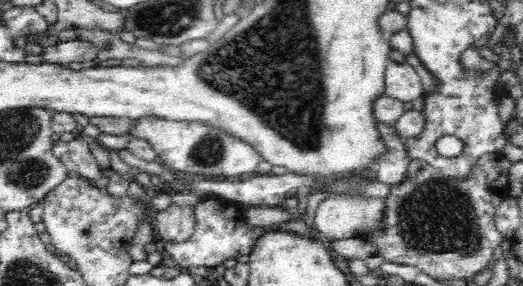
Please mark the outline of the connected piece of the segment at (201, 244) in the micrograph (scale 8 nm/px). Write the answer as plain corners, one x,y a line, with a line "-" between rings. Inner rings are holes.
206,195
202,198
200,203
193,205
193,216
195,226
193,232
189,235
189,239
182,241
181,243
164,244
157,236
157,229
152,226
152,237
155,244
160,246
160,249
170,257
171,264
178,265
178,267
186,269
191,265
194,267
216,267
228,259
234,259
234,257
240,257
240,255
250,255
255,250
257,242
263,237
266,230
252,227
242,214
242,207
240,203
234,200
227,200
226,198
214,197

